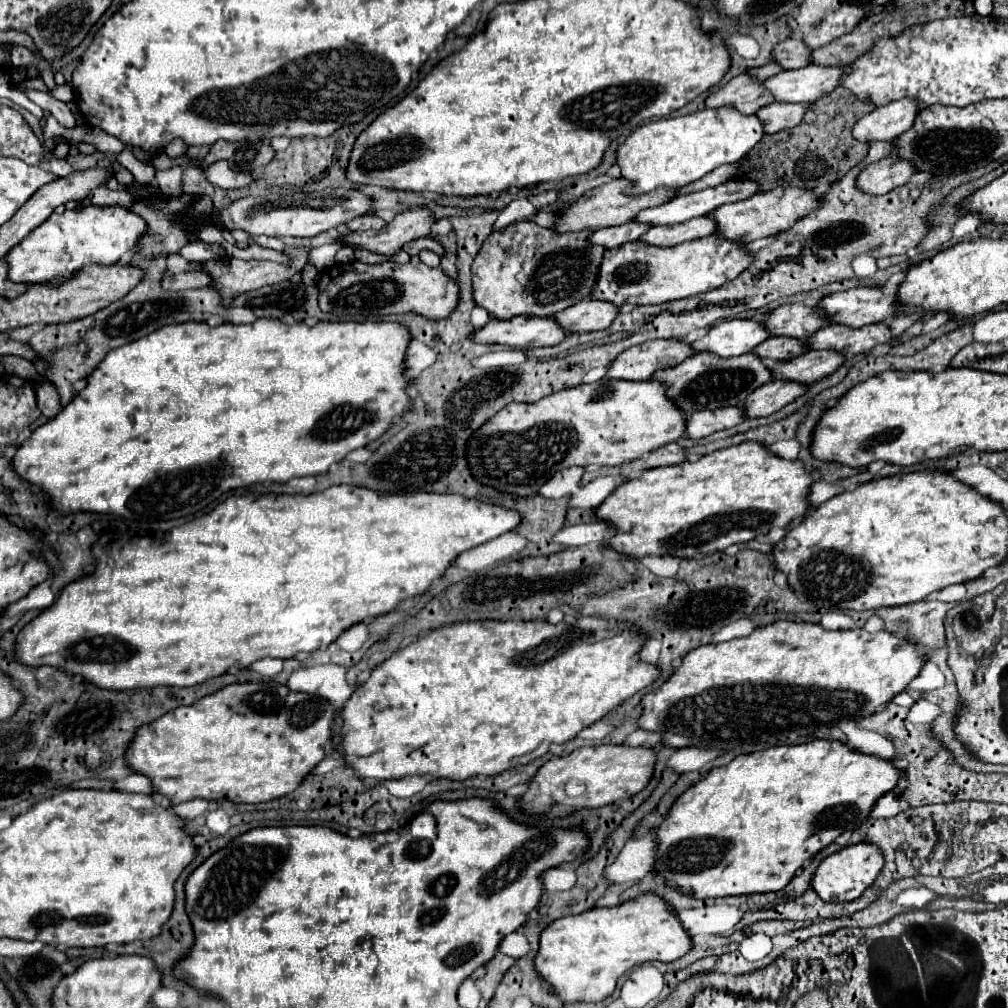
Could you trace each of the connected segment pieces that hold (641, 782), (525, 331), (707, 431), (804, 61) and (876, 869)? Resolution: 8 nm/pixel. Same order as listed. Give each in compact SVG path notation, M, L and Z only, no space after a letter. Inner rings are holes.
M598 745L580 747L566 757L550 759L544 763L530 789L522 795L522 809L546 817L562 817L580 807L602 807L622 799L630 799L648 787L656 765L656 753L650 747L628 747L628 745ZM570 783L578 783L580 791L568 791Z
M518 315L506 321L494 319L472 335L472 339L478 343L500 343L516 349L558 345L566 337L568 331L560 331L560 327L552 323L552 317L536 319L534 315Z
M722 407L716 411L710 411L710 409L696 411L686 421L686 435L690 439L702 439L702 437L712 435L714 431L740 425L742 421L744 421L744 411L740 411L740 407Z
M788 37L786 41L782 41L774 47L774 59L784 69L800 69L800 67L808 67L812 63L812 51L808 51L808 47L804 47L804 43L800 43L800 39Z
M856 843L848 845L842 851L828 855L820 867L814 873L812 889L824 899L824 901L854 901L858 899L868 887L874 885L876 877L880 875L884 867L884 855L880 849L872 843Z

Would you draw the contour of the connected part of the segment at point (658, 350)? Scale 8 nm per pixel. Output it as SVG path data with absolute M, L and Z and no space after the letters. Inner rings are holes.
M654 339L642 345L630 347L612 361L608 377L628 381L648 381L660 369L680 365L692 357L692 345L680 339Z

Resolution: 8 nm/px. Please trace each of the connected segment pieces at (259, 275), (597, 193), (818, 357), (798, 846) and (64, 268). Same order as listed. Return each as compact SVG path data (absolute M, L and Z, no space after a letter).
M288 245L288 249L284 253L290 257L288 263L276 263L276 261L242 261L242 259L232 259L232 257L220 257L220 259L206 261L204 263L204 271L208 271L212 275L214 287L220 289L220 293L224 295L224 305L228 305L234 295L240 295L240 293L246 293L250 289L258 289L258 287L264 287L264 285L274 285L274 283L290 279L294 273L302 273L302 269L308 265L310 251L306 251L304 247Z
M612 179L606 185L600 185L592 191L588 191L584 197L580 197L578 201L574 201L570 207L562 209L562 219L556 223L558 231L582 231L582 229L602 229L602 227L610 227L610 225L622 225L628 223L636 217L636 211L644 211L644 207L656 207L660 203L668 203L668 199L678 195L676 187L666 187L660 191L652 191L648 195L636 195L636 193L628 193L628 189L632 187L632 183L624 183L622 179Z
M806 351L800 357L788 359L788 361L780 361L778 365L774 365L772 373L774 377L782 377L782 379L794 379L800 383L814 383L818 379L824 379L828 375L832 375L838 367L842 367L846 361L846 355L840 351Z
M816 739L802 745L782 745L782 747L770 747L764 751L754 751L750 755L738 755L732 763L724 767L712 769L704 779L700 779L696 785L692 785L684 795L676 799L672 805L668 817L662 821L662 825L656 829L656 835L660 839L658 843L658 859L656 859L656 875L664 875L668 883L676 883L682 893L692 895L696 899L708 899L708 897L726 897L726 895L750 895L750 893L770 893L770 891L782 891L794 875L800 871L802 863L812 859L818 851L834 843L838 835L844 831L854 831L864 819L870 817L872 807L876 805L876 799L884 797L888 791L896 789L898 781L904 777L904 771L894 765L892 759L868 755L862 751L856 751L848 747L842 741L824 741Z
M88 205L64 211L62 215L52 213L40 227L36 227L24 241L20 241L4 259L10 263L8 279L20 283L42 283L54 277L76 275L88 263L110 265L116 263L126 251L134 251L148 223L126 207L110 205Z

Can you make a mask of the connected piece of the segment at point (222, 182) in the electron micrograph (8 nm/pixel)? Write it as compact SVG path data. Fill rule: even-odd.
M216 161L204 167L204 177L208 179L208 183L220 189L244 189L256 181L252 173L236 173L224 161Z

